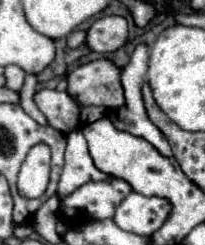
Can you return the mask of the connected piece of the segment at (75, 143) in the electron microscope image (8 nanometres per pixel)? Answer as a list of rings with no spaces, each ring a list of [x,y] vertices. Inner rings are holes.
[[[80,130],[70,132],[66,138],[68,138],[68,146],[66,146],[66,154],[64,154],[64,170],[62,170],[62,176],[58,182],[60,200],[90,180],[110,178],[104,172],[98,172],[98,168],[94,168],[94,162],[88,154],[86,138],[82,136]]]

